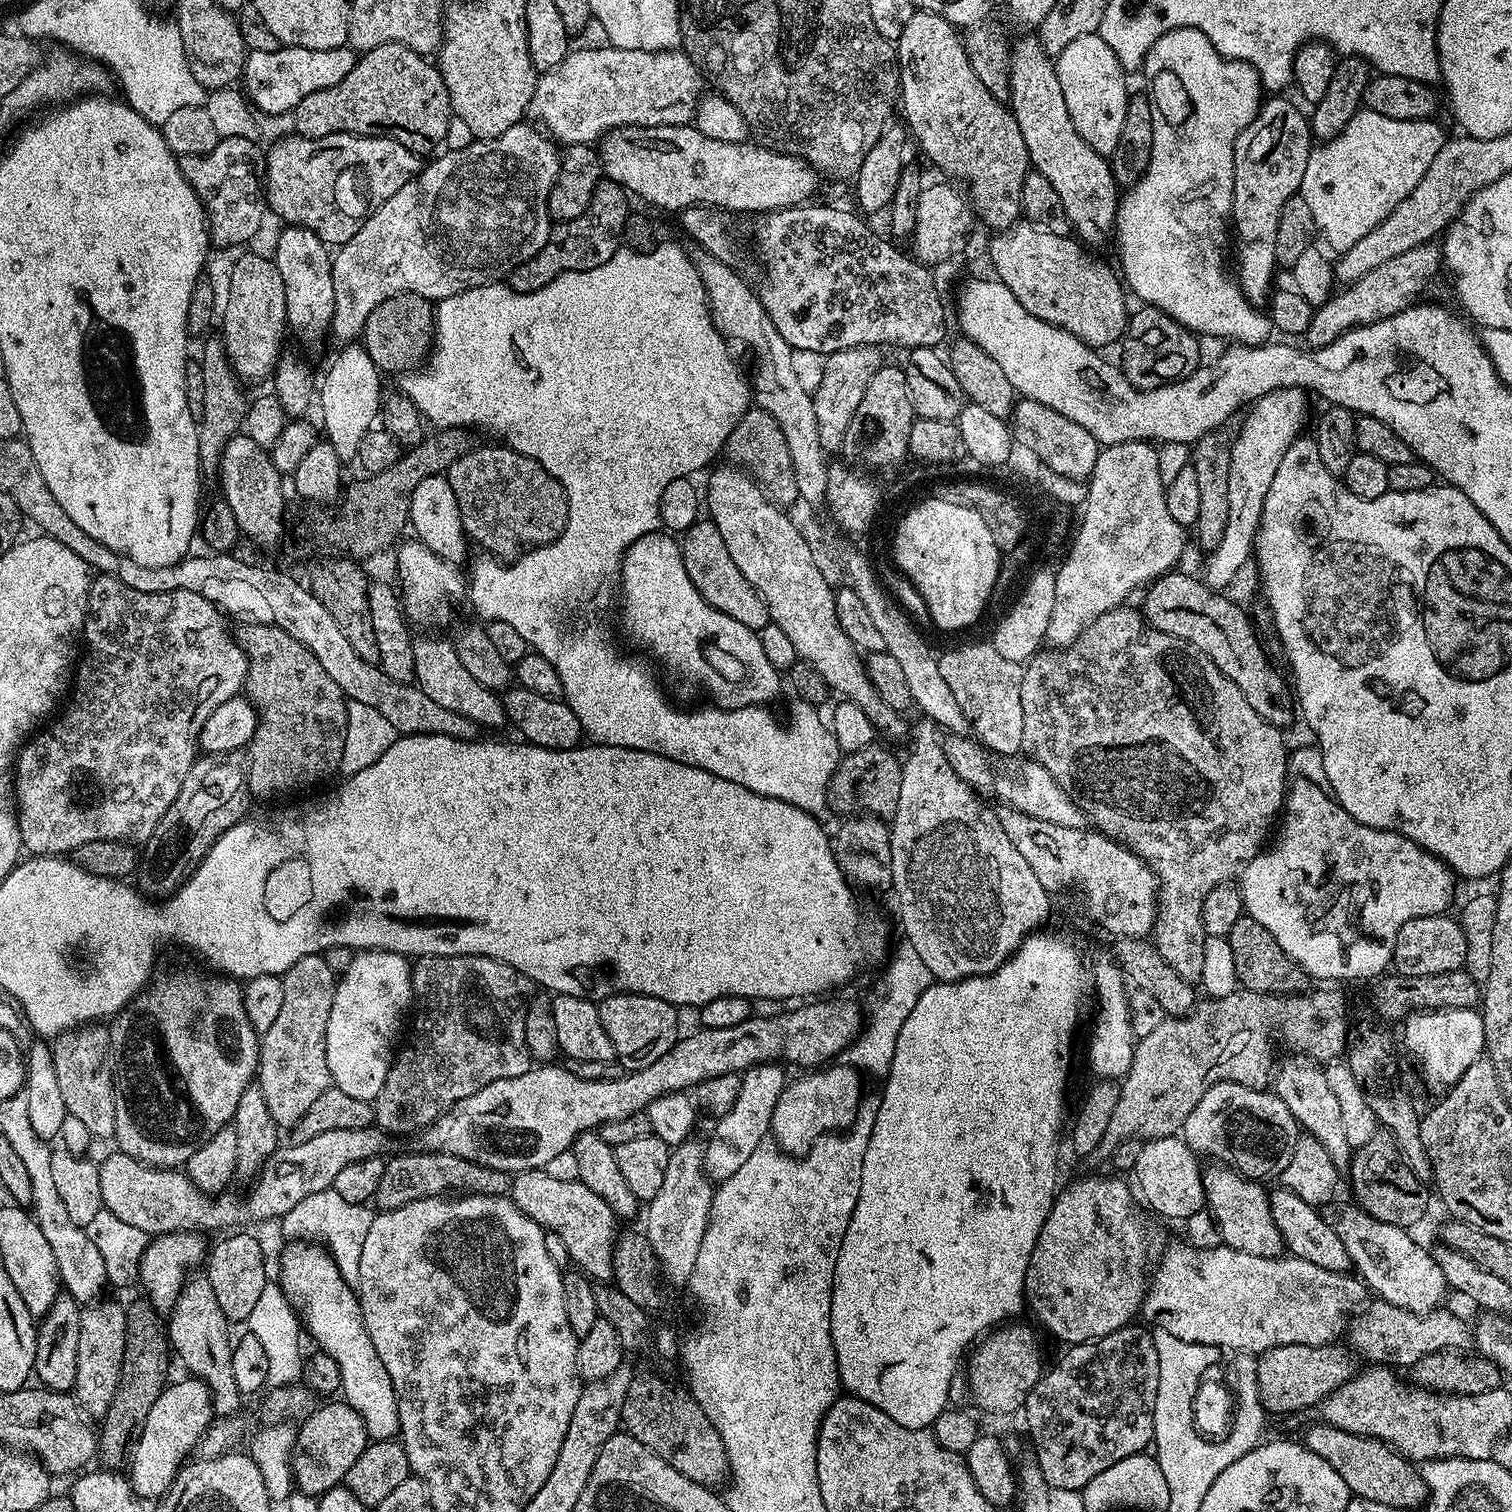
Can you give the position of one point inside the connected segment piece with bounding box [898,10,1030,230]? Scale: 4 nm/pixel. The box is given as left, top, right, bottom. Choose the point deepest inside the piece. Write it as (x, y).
(973, 137)

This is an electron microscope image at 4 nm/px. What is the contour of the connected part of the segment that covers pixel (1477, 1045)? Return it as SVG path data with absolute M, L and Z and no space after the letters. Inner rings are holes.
M1445 1008L1438 1012L1416 1010L1403 1021L1404 1048L1416 1059L1424 1084L1435 1094L1452 1088L1474 1061L1485 1055L1484 1017L1476 1008Z

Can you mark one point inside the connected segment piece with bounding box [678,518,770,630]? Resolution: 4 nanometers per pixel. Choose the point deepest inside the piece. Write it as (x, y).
(704, 554)

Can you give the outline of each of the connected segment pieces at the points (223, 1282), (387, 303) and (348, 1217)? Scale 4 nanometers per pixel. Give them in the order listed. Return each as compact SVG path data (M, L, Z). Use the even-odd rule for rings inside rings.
M240 1231L225 1235L228 1237L218 1241L213 1248L211 1245L206 1256L206 1275L210 1286L214 1286L214 1298L218 1298L218 1306L222 1306L222 1314L226 1314L230 1322L247 1322L263 1288L270 1282L259 1238Z
M398 294L394 298L386 298L374 310L370 310L370 318L366 318L362 333L362 345L366 353L373 359L374 366L381 373L400 372L407 374L419 369L427 361L430 349L434 344L434 304L418 294Z
M332 1188L310 1194L298 1202L294 1209L281 1217L283 1232L290 1240L311 1240L321 1242L331 1253L339 1268L340 1276L353 1288L360 1283L359 1263L362 1258L363 1243L366 1242L367 1231L373 1224L375 1213L369 1205L347 1202L339 1197Z

